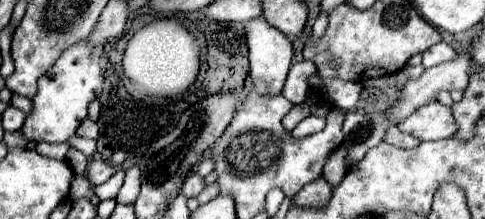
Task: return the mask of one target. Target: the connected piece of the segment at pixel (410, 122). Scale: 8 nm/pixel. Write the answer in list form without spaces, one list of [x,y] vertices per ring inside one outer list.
[[[430,102],[398,124],[398,128],[420,140],[444,140],[456,134],[456,120],[450,108],[440,102]]]

